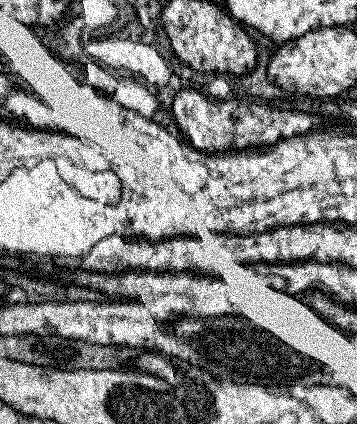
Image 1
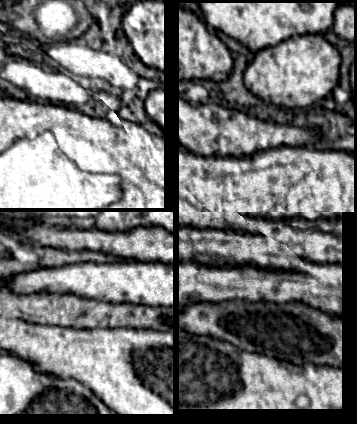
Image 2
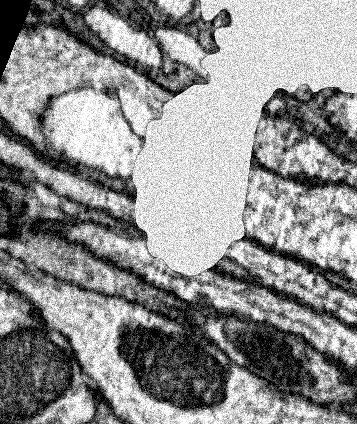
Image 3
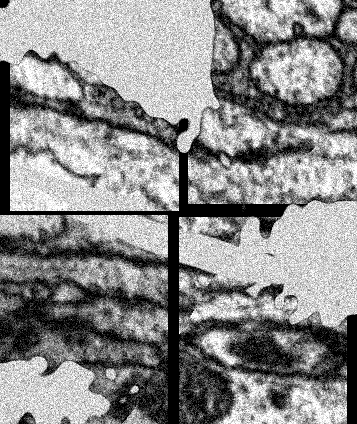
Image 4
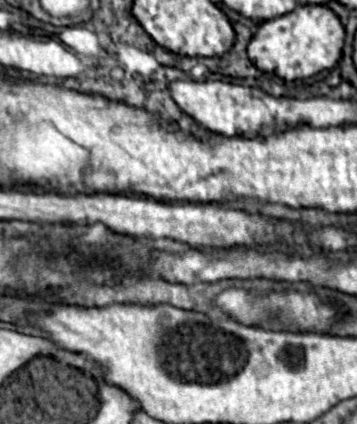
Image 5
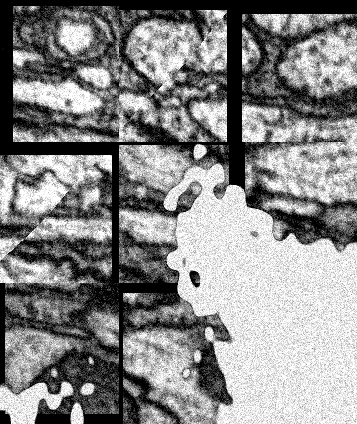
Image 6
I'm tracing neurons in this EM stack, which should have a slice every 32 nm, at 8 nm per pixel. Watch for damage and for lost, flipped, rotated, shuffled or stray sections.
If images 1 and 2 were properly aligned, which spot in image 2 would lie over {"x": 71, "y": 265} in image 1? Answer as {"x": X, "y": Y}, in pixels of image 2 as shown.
{"x": 82, "y": 228}

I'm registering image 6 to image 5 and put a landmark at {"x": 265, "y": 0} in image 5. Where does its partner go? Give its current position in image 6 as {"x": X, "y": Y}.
{"x": 294, "y": 20}

